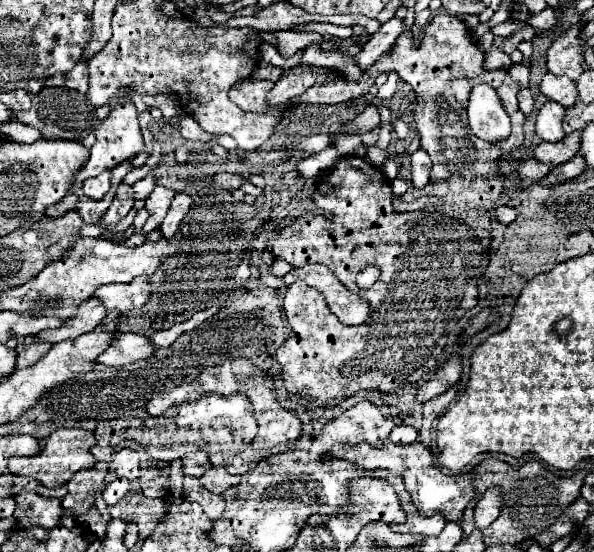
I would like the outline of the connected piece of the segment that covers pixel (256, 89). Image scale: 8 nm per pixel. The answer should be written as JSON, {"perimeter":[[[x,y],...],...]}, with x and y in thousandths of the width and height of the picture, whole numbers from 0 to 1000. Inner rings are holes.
{"perimeter":[[[409,145],[402,156],[386,163],[386,178],[412,203],[449,203],[446,174],[456,159],[458,152],[451,147]]]}

